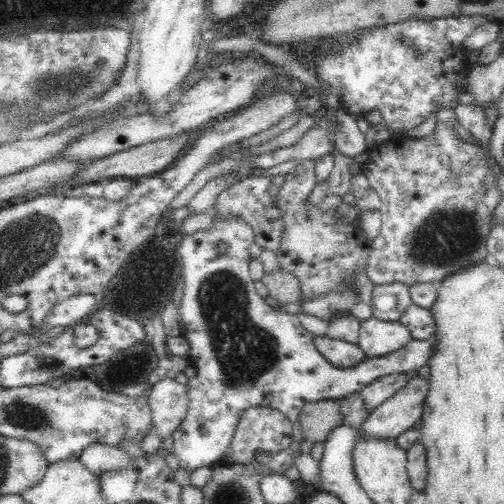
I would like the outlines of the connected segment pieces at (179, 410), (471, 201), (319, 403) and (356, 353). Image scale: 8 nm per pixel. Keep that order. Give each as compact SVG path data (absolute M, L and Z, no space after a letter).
M168 377L161 378L151 386L147 403L151 408L152 424L156 427L160 440L167 434L176 432L183 416L186 416L189 403L187 394L187 385Z
M443 109L438 112L437 120L436 128L426 138L422 138L422 140L414 140L412 137L401 135L399 138L391 138L387 142L377 144L373 149L368 150L368 154L365 155L364 173L367 176L370 188L376 192L376 196L380 199L381 205L379 209L383 219L380 234L372 240L372 252L370 252L370 258L366 260L366 275L375 285L391 282L401 282L408 286L423 282L439 284L443 276L476 261L481 261L488 256L485 245L486 238L488 238L488 232L492 228L494 208L496 208L496 204L498 204L498 201L503 196L498 183L496 183L496 173L494 173L494 169L492 169L492 165L488 162L484 151L470 144L470 142L464 142L460 135L458 135L455 128L457 117L452 109Z
M324 399L306 403L299 412L304 439L312 443L324 442L329 430L343 421L341 399Z
M318 336L314 344L318 352L330 364L338 368L350 368L366 357L365 352L358 345L354 346L354 344L328 336Z

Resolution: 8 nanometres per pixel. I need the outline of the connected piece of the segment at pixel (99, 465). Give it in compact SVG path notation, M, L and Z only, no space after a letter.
M98 441L85 446L76 459L86 467L86 470L99 475L105 470L125 467L131 461L131 456L116 445Z

